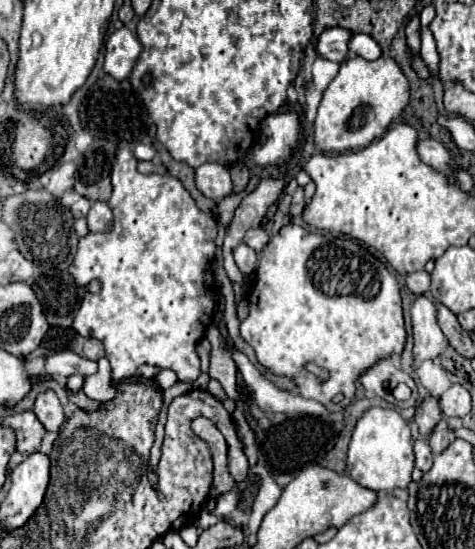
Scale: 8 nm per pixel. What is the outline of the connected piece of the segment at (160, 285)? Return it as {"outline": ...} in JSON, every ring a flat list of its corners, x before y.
{"outline":[[118,147,112,163,112,195,108,201,110,209,114,211,114,227,110,233,88,233,82,237,78,243,78,253,70,265,70,275,74,277,76,285,88,285,88,281,98,279,102,289,100,293,84,295,72,327,82,337,102,341,116,383,130,379,140,365,172,369,180,381,192,383,202,373,196,345,204,337,214,311,216,283,210,263,216,251,216,221,198,209,190,193,176,177,142,175,136,165,138,159,132,155,132,151]]}

